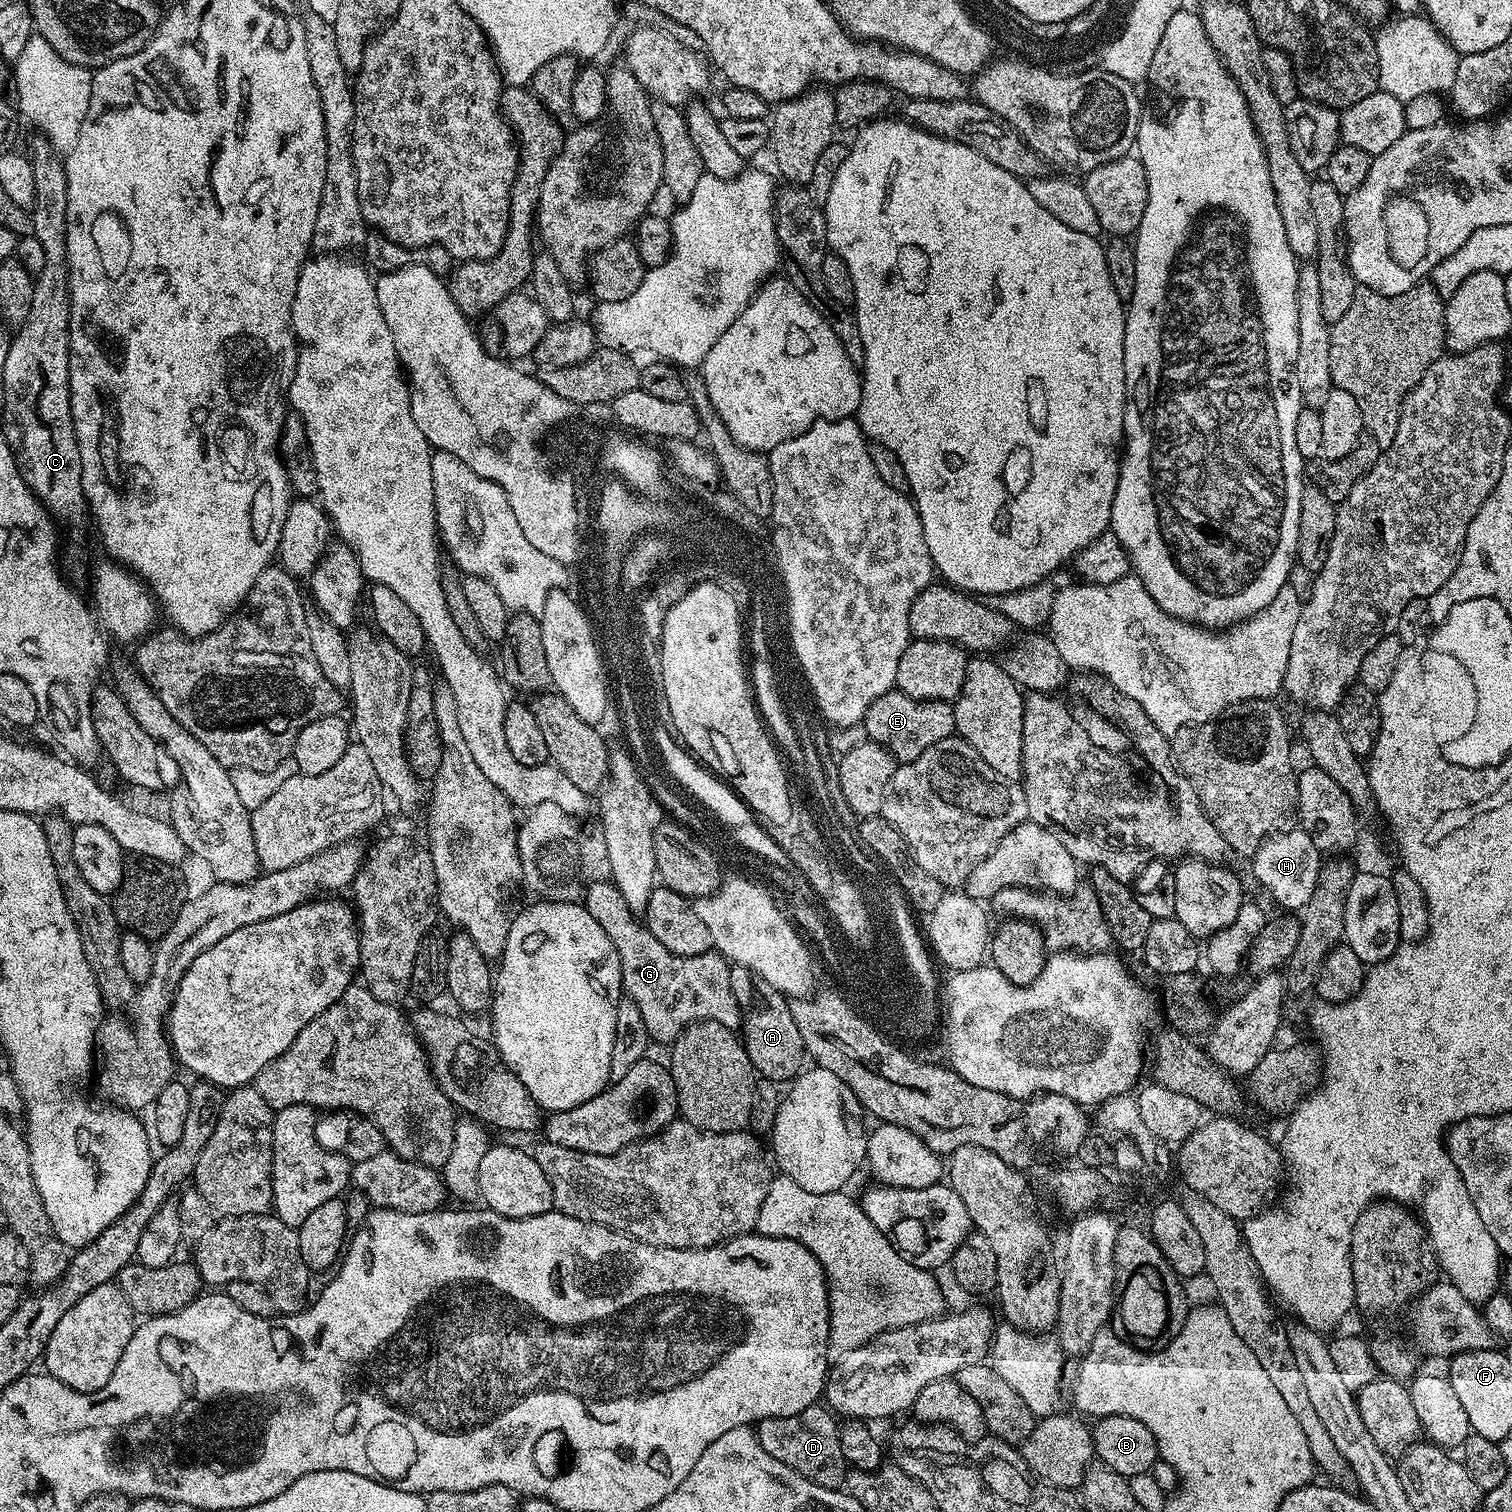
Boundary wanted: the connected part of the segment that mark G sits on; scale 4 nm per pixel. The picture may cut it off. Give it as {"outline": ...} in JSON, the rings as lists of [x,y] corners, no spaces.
{"outline":[[[605,878],[591,884],[584,892],[584,908],[606,930],[606,938],[614,942],[618,950],[618,962],[622,970],[622,992],[638,1006],[642,1022],[649,1037],[660,1044],[671,1045],[691,1024],[699,1020],[713,1020],[733,1030],[742,1024],[740,1007],[730,990],[730,974],[733,965],[719,952],[703,952],[693,956],[676,956],[650,930],[644,927],[637,913],[626,906],[618,886]]]}

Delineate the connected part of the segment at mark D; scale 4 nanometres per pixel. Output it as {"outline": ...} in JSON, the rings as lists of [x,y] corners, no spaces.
{"outline":[[[822,1404],[807,1407],[793,1416],[775,1416],[759,1421],[754,1431],[758,1442],[762,1442],[762,1450],[770,1454],[770,1458],[778,1458],[790,1470],[798,1470],[810,1482],[818,1486],[839,1489],[846,1480],[846,1465],[842,1446],[840,1445],[840,1429],[835,1415]]]}

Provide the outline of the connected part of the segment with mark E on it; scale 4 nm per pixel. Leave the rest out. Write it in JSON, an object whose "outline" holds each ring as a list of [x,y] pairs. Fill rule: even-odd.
{"outline":[[[893,690],[870,702],[866,717],[866,734],[871,743],[881,744],[897,762],[913,760],[934,742],[954,735],[954,710],[947,700],[915,700],[905,692]]]}

